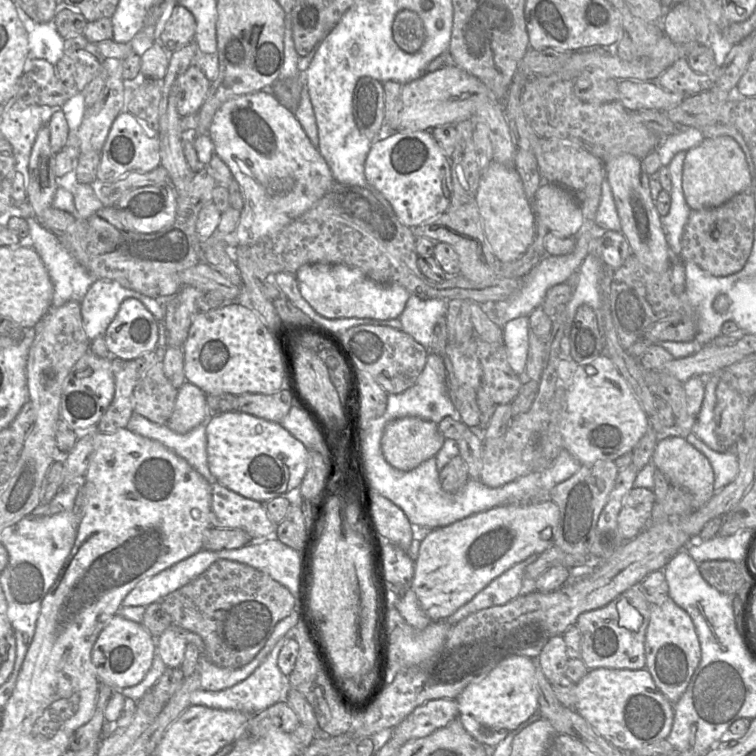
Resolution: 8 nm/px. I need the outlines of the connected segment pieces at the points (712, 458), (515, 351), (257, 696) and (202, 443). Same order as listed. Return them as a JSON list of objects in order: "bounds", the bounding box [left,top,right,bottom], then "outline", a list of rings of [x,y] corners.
[{"bounds":[685,432,738,493],"outline":[[[692,432],[685,438],[709,460],[714,472],[714,493],[729,484],[738,473],[738,457],[733,449],[717,452],[698,439]]]},{"bounds":[503,317,530,374],"outline":[[[519,317],[503,327],[503,340],[507,349],[508,362],[517,374],[526,371],[530,326],[527,317]]]},{"bounds":[190,628,293,716],"outline":[[[293,628],[276,643],[264,661],[245,680],[220,691],[206,691],[199,688],[192,692],[190,705],[201,705],[223,710],[238,710],[251,716],[260,713],[279,701],[287,701],[291,684],[289,676],[284,675],[278,666],[278,655],[282,647],[290,639],[293,639]]]},{"bounds":[126,413,217,485],"outline":[[[133,413],[126,429],[143,437],[155,440],[182,457],[211,485],[217,483],[207,462],[206,423],[201,423],[185,434],[172,431],[166,424],[159,425],[144,416]]]}]

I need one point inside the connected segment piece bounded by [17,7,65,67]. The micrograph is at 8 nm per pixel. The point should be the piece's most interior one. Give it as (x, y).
(45, 42)

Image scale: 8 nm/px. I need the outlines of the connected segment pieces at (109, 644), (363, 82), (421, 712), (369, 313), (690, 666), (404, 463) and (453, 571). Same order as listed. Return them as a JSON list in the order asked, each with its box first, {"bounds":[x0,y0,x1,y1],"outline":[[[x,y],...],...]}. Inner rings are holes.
[{"bounds":[92,614,157,690],"outline":[[[115,614],[100,632],[92,649],[92,663],[96,676],[115,690],[123,690],[140,683],[152,666],[157,654],[156,639],[142,623]]]},{"bounds":[353,77,391,142],"outline":[[[371,77],[358,80],[353,94],[353,115],[360,132],[373,142],[383,133],[391,133],[385,123],[383,83]]]},{"bounds":[392,699,458,745],"outline":[[[456,699],[431,700],[415,708],[401,723],[393,728],[392,739],[404,745],[416,738],[429,736],[444,728],[458,717]]]},{"bounds":[295,263,410,318],"outline":[[[312,263],[301,266],[295,273],[304,299],[320,315],[330,318],[399,318],[410,293],[399,284],[380,284],[358,268],[344,264]]]},{"bounds":[645,597,701,705],"outline":[[[670,597],[650,606],[645,635],[646,667],[661,693],[675,705],[685,692],[700,659],[701,649],[689,614]]]},{"bounds":[381,416,445,471],"outline":[[[415,416],[398,418],[385,426],[381,450],[395,469],[411,471],[435,457],[445,437],[436,423]]]},{"bounds":[410,499,559,621],"outline":[[[551,499],[532,503],[504,504],[473,514],[448,526],[434,529],[421,541],[410,589],[433,621],[447,619],[471,601],[483,588],[514,564],[553,546],[559,508]]]}]

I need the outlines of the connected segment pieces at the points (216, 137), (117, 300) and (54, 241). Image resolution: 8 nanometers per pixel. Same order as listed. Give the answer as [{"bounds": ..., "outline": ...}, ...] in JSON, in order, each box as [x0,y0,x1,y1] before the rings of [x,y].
[{"bounds":[208,90,334,249],"outline":[[[270,90],[236,96],[224,102],[212,119],[208,135],[215,153],[227,164],[244,195],[244,207],[236,230],[222,235],[224,244],[230,249],[251,245],[280,231],[314,206],[334,181],[328,164],[318,148],[312,145],[294,113],[284,107]]]},{"bounds":[81,280,164,341],"outline":[[[96,280],[81,301],[83,326],[90,341],[104,336],[126,298],[138,299],[158,322],[164,324],[164,306],[155,298],[123,287],[114,280]]]},{"bounds":[28,217,75,310],"outline":[[[28,217],[28,219],[31,229],[31,247],[33,247],[41,257],[54,286],[50,310],[57,309],[69,301],[75,301],[75,299],[65,299],[66,292],[71,293],[72,286],[69,255],[66,254],[65,248],[50,230],[42,226],[35,217]]]}]

